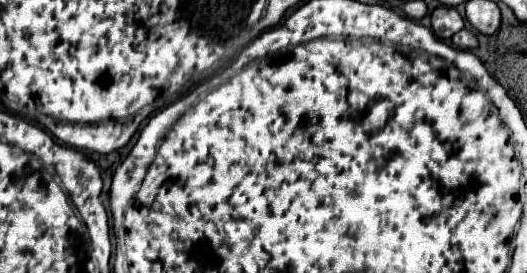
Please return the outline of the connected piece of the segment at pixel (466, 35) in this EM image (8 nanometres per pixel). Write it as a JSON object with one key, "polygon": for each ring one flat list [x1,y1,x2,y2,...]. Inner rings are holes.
{"polygon":[[462,29,458,31,454,37,452,37,452,43,460,49,476,49,478,47,478,39,474,37,474,33,470,33,468,29]]}

